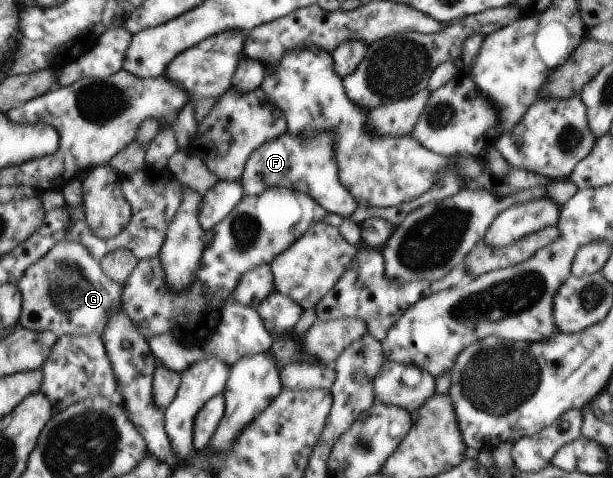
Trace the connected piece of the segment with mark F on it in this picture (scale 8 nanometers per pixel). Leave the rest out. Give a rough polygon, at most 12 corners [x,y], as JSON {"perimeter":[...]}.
{"perimeter":[[334,131],[283,133],[253,150],[244,196],[309,195],[343,220],[357,208],[334,158]]}

